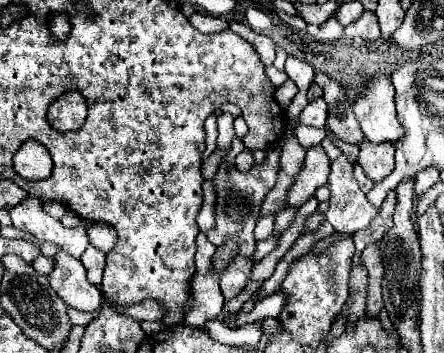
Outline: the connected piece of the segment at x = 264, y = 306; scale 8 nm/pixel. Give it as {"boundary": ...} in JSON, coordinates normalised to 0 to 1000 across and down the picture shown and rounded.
{"boundary":[[[619,827],[619,833],[601,839],[601,844],[592,844],[592,850],[570,873],[565,890],[538,884],[538,890],[534,890],[534,924],[552,924],[552,918],[561,918],[561,912],[588,907],[588,901],[601,901],[601,895],[628,901],[637,861],[642,861],[642,844],[628,839],[628,827]]]}

